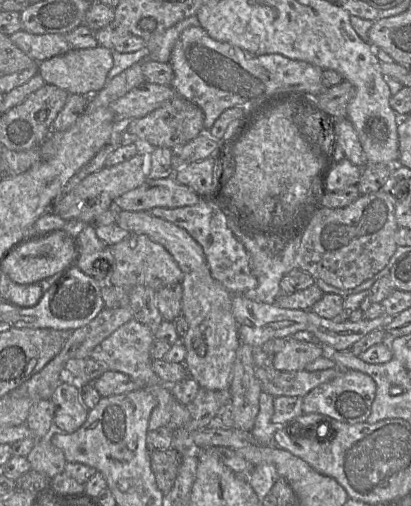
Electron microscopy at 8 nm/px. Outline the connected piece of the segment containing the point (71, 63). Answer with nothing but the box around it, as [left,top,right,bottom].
[38,45,113,96]

